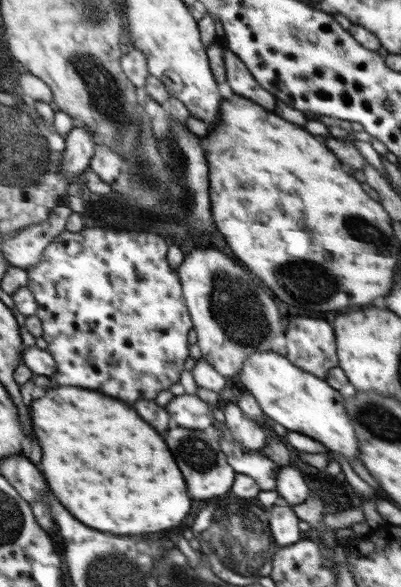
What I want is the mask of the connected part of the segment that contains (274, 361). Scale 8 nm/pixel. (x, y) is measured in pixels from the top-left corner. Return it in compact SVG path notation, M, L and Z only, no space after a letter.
M272 351L252 354L243 364L238 378L244 390L254 396L271 421L275 420L289 431L314 438L330 452L336 451L346 460L360 459L358 440L344 408L344 397L324 378L306 372L287 357Z

